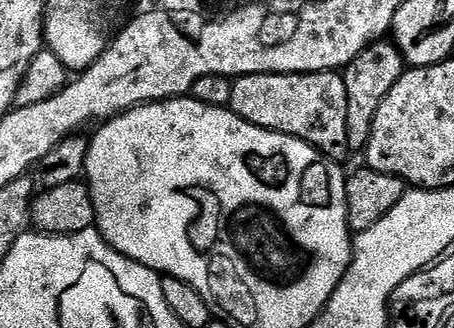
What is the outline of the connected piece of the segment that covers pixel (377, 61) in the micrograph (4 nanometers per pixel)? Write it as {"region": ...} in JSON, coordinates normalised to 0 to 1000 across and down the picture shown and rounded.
{"region":[[[863,128],[817,134],[756,210],[753,229],[762,262],[762,409],[771,418],[771,454],[778,466],[800,466],[808,454],[833,323],[841,323],[850,287],[868,274],[868,250],[885,238],[890,216],[894,216],[890,171]]]}

